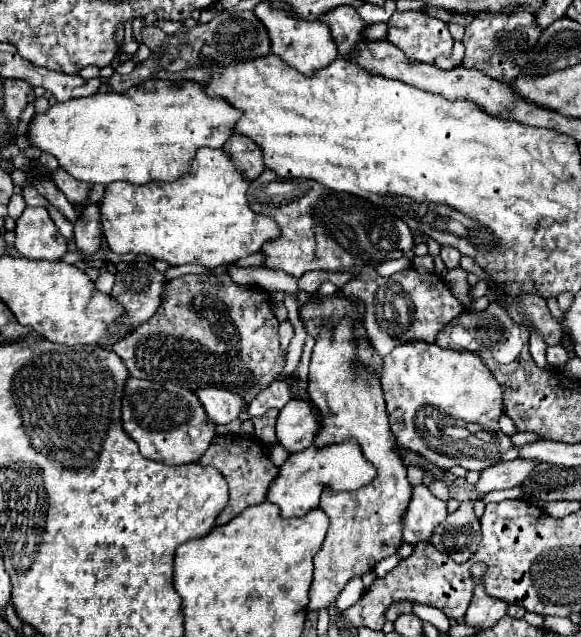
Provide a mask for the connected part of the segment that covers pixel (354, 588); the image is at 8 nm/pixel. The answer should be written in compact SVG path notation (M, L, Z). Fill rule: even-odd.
M353 578L353 580L349 580L349 582L347 582L347 586L343 588L343 592L339 594L337 602L335 602L337 610L339 610L339 612L343 612L345 608L353 606L353 604L355 604L355 602L361 598L363 590L365 590L365 586L363 586L361 578Z

